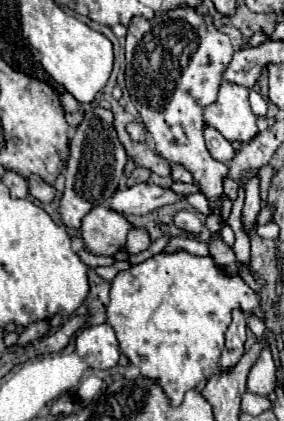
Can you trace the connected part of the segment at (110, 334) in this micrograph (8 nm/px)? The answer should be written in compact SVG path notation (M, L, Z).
M110 324L86 326L76 336L76 352L88 358L90 366L96 370L114 368L120 358L120 348L114 328Z

